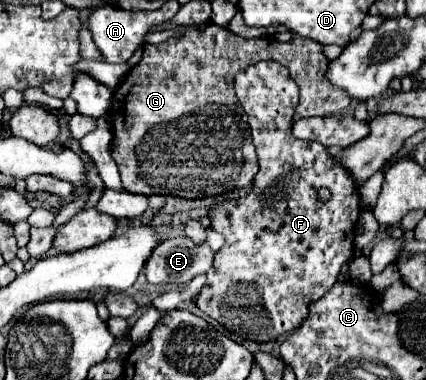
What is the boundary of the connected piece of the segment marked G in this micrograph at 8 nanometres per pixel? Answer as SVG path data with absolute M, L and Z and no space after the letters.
M214 22L204 24L204 26L184 26L184 28L186 30L184 30L182 36L170 38L170 40L158 44L158 46L154 46L154 44L146 44L144 46L144 56L142 56L140 64L134 66L130 70L130 74L124 78L124 82L116 88L112 108L106 114L106 118L110 120L110 124L114 128L114 138L112 138L108 150L110 150L110 156L114 158L114 162L118 164L124 188L128 192L132 192L132 194L146 194L146 196L150 196L150 194L168 194L168 196L180 196L180 198L202 198L202 196L218 196L218 194L234 190L234 188L246 188L246 186L252 184L252 180L254 180L254 176L258 172L258 158L256 158L256 150L254 150L254 144L252 144L252 136L250 136L248 116L246 116L244 108L240 106L240 100L234 94L234 76L236 76L238 70L248 68L248 66L252 66L252 64L256 64L260 60L276 60L276 62L280 62L282 66L288 68L290 76L298 84L298 88L300 88L300 102L298 102L294 120L306 118L306 116L330 116L330 114L338 114L338 112L342 112L350 104L350 98L342 90L334 88L324 78L324 72L328 68L328 58L324 54L324 46L320 46L320 42L312 42L310 38L304 38L304 36L298 36L298 34L294 34L294 38L290 42L278 42L278 40L272 40L272 38L252 38L252 40L246 40L242 36L236 36L236 34L228 32L228 28L224 28L224 26L216 26Z

